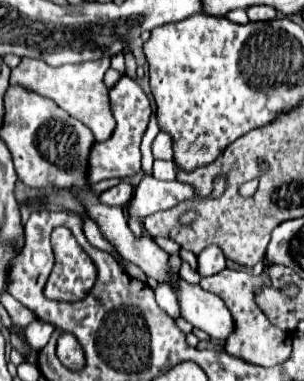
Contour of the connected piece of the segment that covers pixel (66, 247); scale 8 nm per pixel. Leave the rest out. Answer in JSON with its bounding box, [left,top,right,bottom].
[43,227,97,301]

